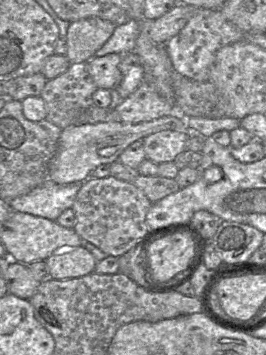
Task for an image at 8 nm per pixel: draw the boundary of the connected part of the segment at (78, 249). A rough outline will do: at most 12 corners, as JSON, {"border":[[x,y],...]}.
{"border":[[80,245],[57,251],[45,262],[49,278],[93,273],[97,260]]}

